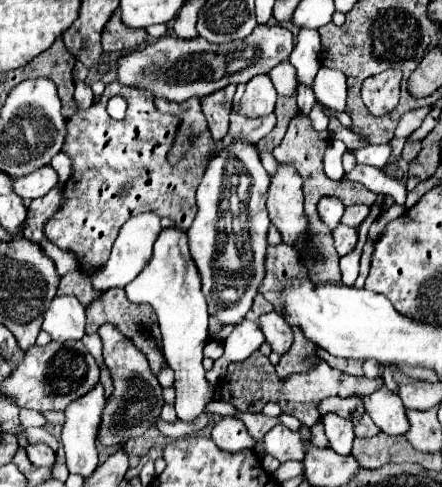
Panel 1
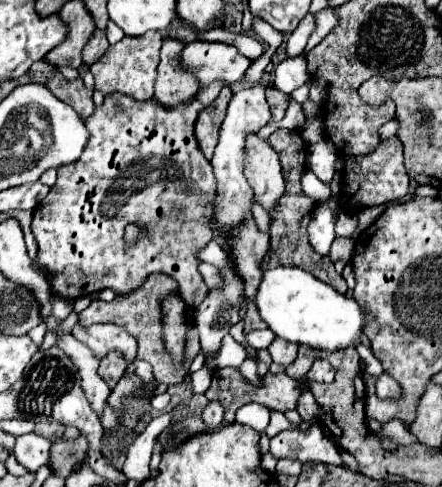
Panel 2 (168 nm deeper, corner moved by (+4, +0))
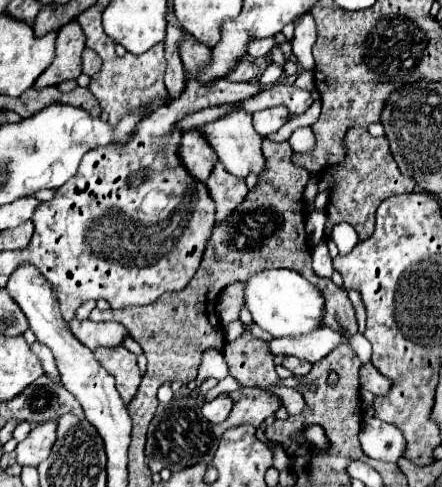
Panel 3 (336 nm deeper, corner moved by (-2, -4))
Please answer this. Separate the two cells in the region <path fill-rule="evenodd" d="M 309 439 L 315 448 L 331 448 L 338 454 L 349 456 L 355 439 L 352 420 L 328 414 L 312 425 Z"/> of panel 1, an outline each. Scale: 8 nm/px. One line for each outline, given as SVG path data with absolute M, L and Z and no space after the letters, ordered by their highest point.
M328 414L321 418L325 434L330 441L330 448L336 453L349 456L352 454L355 439L352 420L347 420L335 414Z
M319 420L318 423L312 425L310 429L310 443L315 448L330 448L330 441L328 436L325 434L324 424L322 420Z

